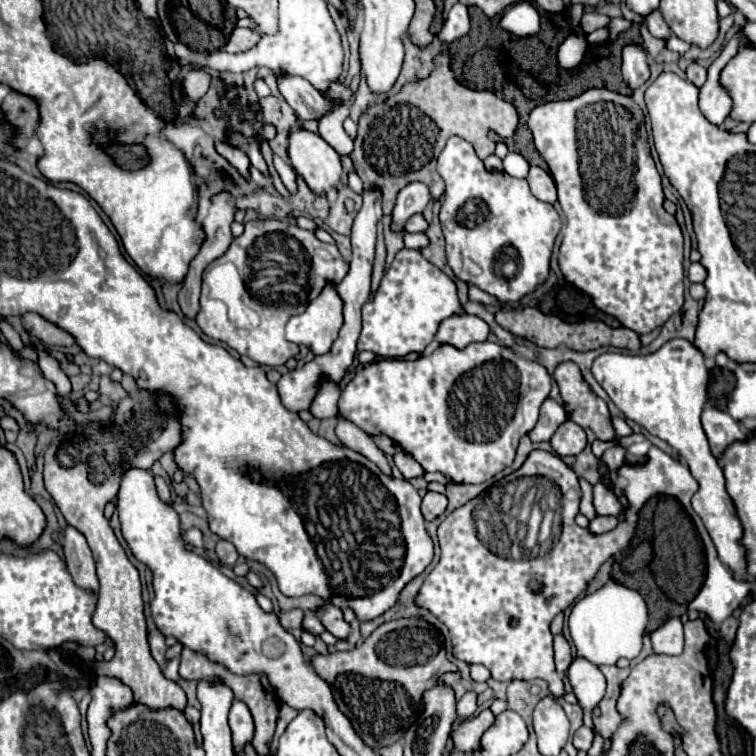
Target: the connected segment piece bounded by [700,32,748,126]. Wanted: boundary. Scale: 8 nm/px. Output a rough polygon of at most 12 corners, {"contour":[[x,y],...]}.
{"contour":[[736,32],[708,68],[700,88],[700,110],[716,126],[726,120],[732,100],[718,84],[726,62],[746,44]]}

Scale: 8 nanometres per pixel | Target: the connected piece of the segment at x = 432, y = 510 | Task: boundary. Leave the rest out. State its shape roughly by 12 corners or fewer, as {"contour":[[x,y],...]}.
{"contour":[[428,492],[422,500],[426,522],[444,514],[448,498]]}

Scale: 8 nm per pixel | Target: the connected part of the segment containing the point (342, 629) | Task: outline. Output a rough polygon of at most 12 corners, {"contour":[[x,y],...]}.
{"contour":[[326,604],[318,610],[320,622],[338,640],[348,640],[350,624],[344,620],[342,610]]}

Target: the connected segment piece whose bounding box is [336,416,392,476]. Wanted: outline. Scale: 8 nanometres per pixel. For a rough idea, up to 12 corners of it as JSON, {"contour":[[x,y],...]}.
{"contour":[[338,416],[336,436],[374,462],[386,476],[392,468],[374,438]]}

